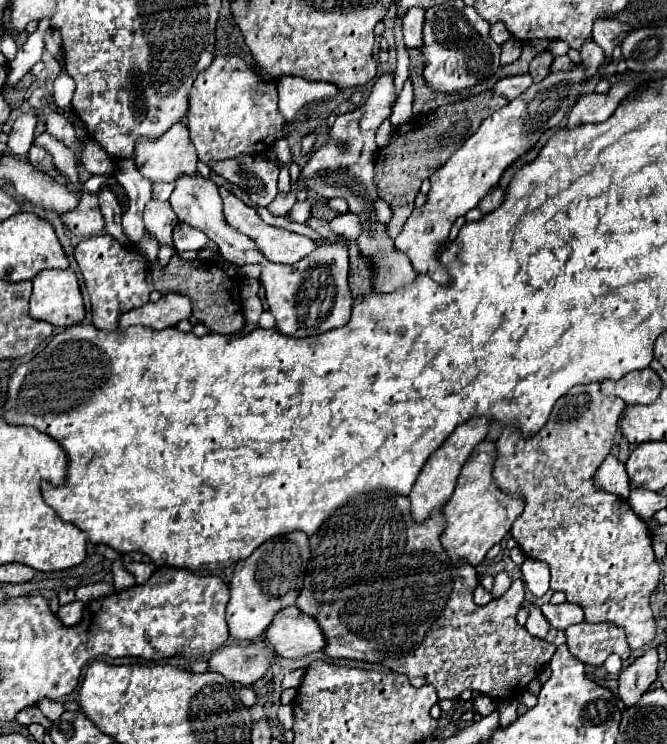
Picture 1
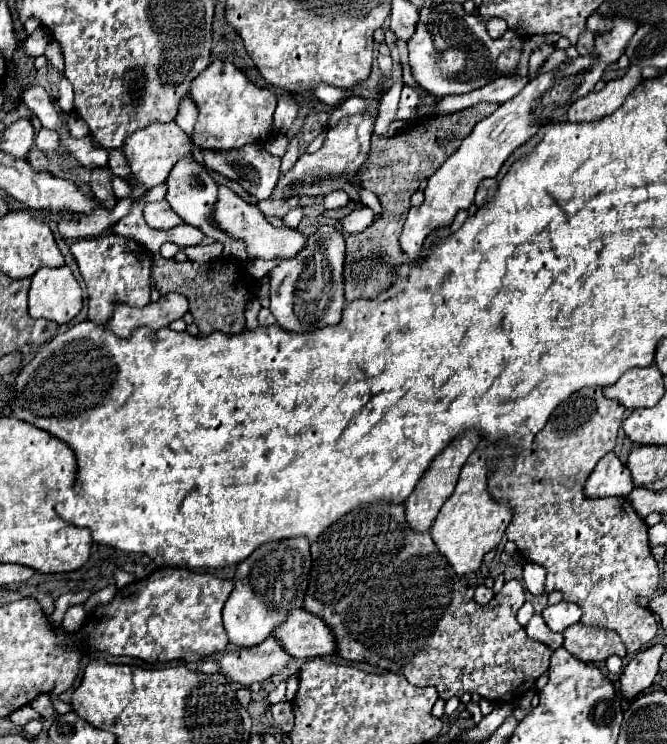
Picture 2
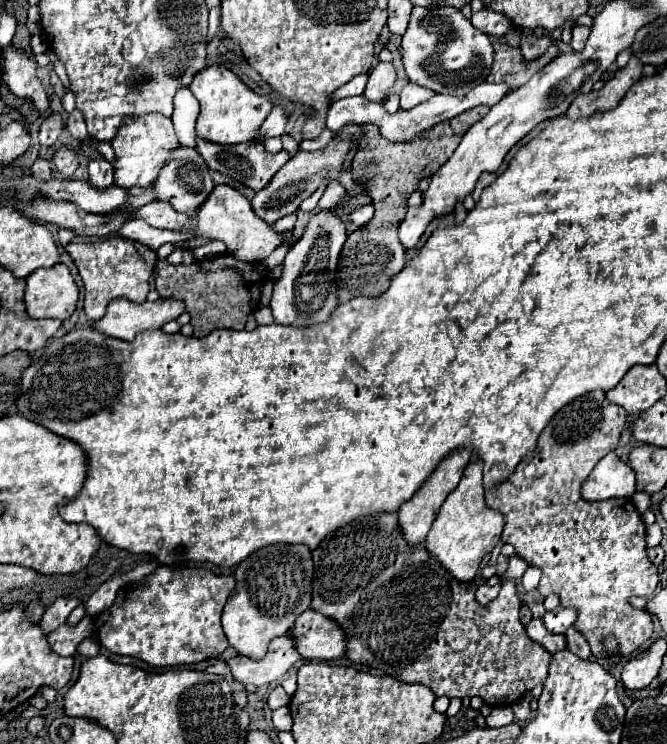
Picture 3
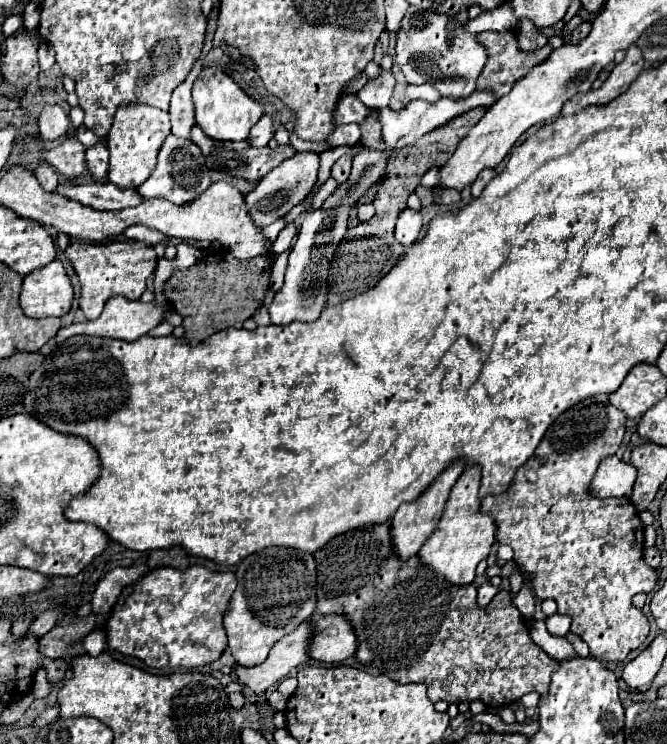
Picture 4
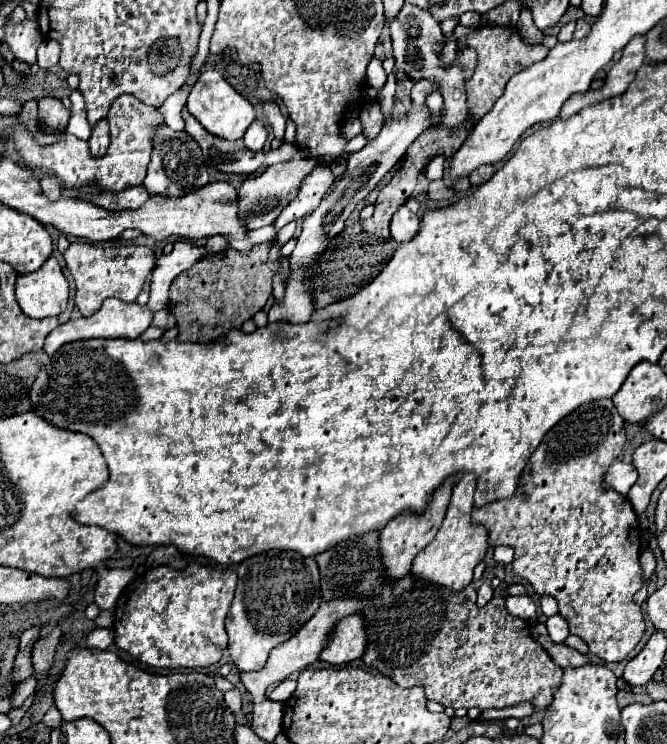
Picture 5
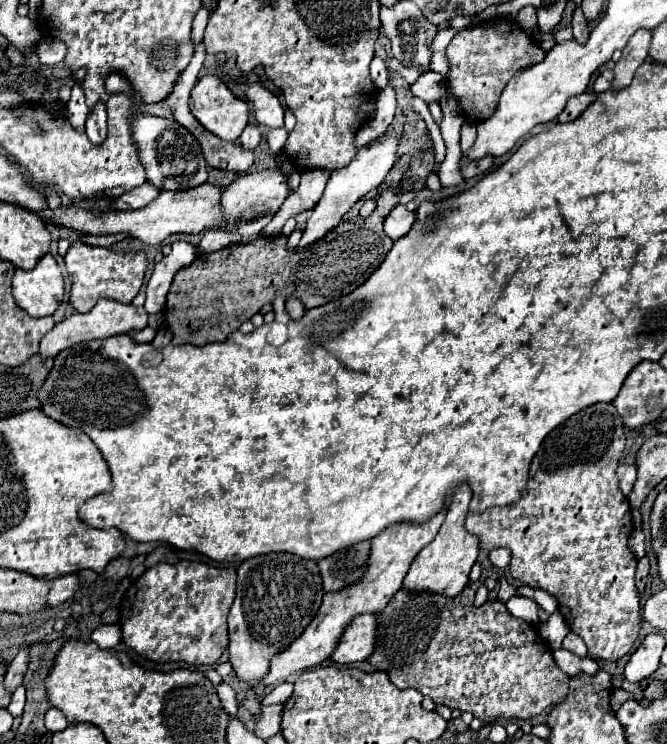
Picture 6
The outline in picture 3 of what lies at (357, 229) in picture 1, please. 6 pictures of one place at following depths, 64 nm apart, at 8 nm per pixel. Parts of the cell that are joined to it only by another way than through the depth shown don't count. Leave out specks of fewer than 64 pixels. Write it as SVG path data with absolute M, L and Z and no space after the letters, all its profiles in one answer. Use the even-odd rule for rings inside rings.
M368 204L368 206L362 206L362 208L358 208L356 212L352 212L350 214L350 220L352 220L356 226L364 226L368 220L372 220L372 216L374 216L374 206Z

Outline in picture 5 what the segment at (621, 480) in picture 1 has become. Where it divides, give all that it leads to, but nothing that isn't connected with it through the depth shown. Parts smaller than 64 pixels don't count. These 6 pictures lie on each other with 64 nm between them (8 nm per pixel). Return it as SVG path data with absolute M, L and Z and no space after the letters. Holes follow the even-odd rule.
M616 460L610 466L610 472L606 474L606 486L614 488L622 496L628 494L628 490L632 488L634 482L636 482L636 468L632 464L624 464L620 460Z

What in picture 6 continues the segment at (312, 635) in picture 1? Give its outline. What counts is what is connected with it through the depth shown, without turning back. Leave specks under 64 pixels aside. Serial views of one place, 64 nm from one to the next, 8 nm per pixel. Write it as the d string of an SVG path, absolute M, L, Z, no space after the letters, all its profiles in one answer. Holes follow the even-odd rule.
M374 614L356 616L352 620L352 624L346 628L340 644L336 646L336 650L330 658L338 664L368 660L374 652L376 632L378 632L378 624L376 624Z

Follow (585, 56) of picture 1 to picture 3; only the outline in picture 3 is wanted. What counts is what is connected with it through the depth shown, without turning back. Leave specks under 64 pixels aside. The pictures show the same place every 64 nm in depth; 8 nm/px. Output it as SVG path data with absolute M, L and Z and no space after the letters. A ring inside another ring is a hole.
M574 26L572 28L572 40L570 40L570 46L574 50L582 50L586 40L588 40L588 34L590 34L590 28L588 26Z

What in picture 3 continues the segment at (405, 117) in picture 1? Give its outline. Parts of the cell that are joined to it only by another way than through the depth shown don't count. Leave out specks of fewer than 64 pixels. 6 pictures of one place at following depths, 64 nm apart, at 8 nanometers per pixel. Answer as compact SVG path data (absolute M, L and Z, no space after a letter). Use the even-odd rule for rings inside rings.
M404 86L402 94L400 94L400 108L412 108L420 102L426 102L434 96L436 92L430 92L430 88L422 88L422 86Z

